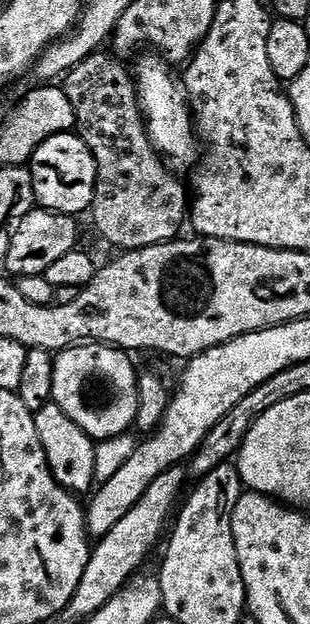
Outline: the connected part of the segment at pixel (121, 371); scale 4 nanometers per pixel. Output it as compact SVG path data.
M94 342L66 348L55 356L52 401L96 442L109 442L136 427L140 373L130 359L134 360L122 348Z

